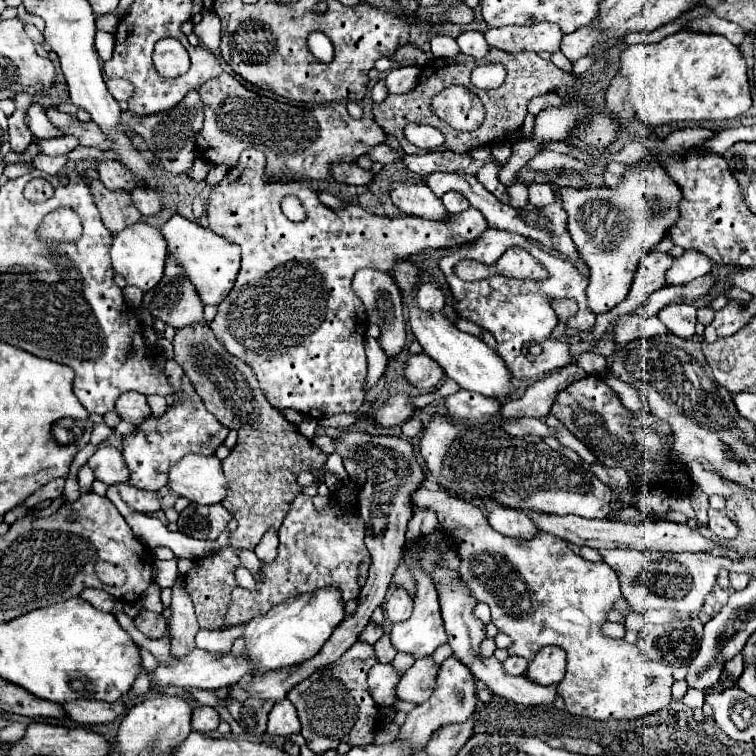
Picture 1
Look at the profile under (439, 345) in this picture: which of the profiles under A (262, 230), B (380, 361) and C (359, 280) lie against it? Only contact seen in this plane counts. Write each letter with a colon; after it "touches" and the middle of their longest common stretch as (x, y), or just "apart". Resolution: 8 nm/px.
A: touches (398, 261)
B: apart
C: touches (397, 286)

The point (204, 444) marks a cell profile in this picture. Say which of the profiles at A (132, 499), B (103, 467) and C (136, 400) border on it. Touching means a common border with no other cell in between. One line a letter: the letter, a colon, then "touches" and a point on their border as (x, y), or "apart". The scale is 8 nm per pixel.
A: touches (141, 489)
B: touches (125, 466)
C: touches (143, 418)

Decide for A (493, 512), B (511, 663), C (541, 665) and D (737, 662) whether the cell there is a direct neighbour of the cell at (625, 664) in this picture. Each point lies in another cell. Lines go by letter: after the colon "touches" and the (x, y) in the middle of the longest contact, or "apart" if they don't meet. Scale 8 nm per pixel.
A: touches (504, 533)
B: touches (519, 656)
C: touches (562, 652)
D: apart

